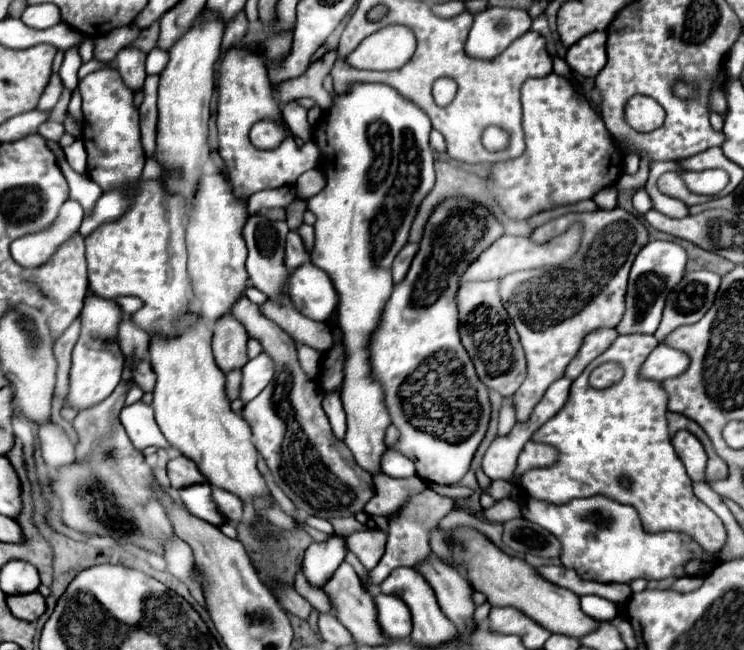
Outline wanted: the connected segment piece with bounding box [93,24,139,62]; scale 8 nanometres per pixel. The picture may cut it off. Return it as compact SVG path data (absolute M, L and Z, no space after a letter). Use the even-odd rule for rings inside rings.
M131 24L131 26L123 26L123 28L115 28L103 36L97 36L95 38L95 50L93 50L93 56L95 60L101 60L101 62L113 62L117 52L125 46L129 46L135 38L137 38L139 30Z

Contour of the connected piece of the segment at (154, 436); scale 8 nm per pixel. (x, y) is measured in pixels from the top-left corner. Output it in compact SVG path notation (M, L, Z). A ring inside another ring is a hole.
M139 400L135 404L125 406L125 410L121 412L121 424L137 450L143 450L147 446L169 448L169 444L165 442L165 436L161 434L153 418L153 408L145 402Z

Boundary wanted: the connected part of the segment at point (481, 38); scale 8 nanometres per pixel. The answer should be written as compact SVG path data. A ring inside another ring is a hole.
M493 6L475 14L465 52L473 58L493 58L501 54L519 34L527 32L531 16L521 8Z

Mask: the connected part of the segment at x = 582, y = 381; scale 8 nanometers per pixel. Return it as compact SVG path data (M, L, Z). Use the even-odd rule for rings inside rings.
M639 334L637 336L619 336L611 344L609 350L605 350L599 358L595 358L585 368L585 372L573 382L565 406L531 436L533 442L551 444L553 448L557 448L557 452L559 452L557 462L551 464L549 468L535 468L535 470L531 468L529 472L525 472L521 476L519 484L527 498L543 500L549 504L567 504L569 500L589 498L589 496L597 496L597 494L601 494L609 500L615 500L619 504L623 504L623 502L631 504L637 508L645 532L651 532L651 534L665 532L665 530L681 532L681 534L691 536L705 552L713 554L713 552L719 552L725 542L723 522L719 520L719 516L715 516L711 512L711 508L707 508L701 500L697 500L697 496L693 494L693 488L691 488L691 480L683 468L683 462L677 458L677 454L669 442L671 436L669 436L667 418L665 418L667 394L663 394L661 384L639 378L641 364L645 362L645 358L651 354L651 350L657 344L659 344L659 340L655 336L639 336ZM603 362L617 362L623 368L623 378L605 390L595 390L589 386L589 374ZM621 474L631 480L629 490L625 490L619 484Z

